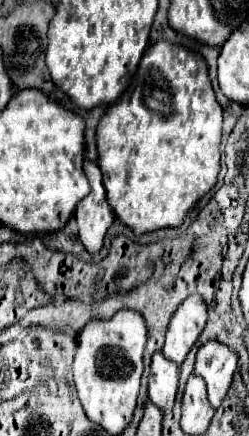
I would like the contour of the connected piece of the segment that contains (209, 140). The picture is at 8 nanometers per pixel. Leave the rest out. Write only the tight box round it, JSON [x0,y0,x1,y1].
[96,40,222,236]

